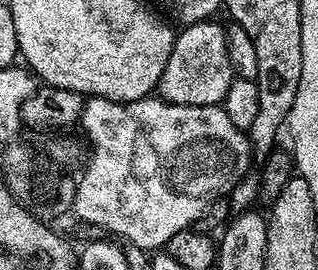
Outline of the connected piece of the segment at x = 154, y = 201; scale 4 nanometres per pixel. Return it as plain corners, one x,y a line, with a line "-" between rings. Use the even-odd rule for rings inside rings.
157,96
141,98
137,102
89,98
79,126
85,129
93,151
77,179
72,213
89,225
106,230
109,233
106,235
126,238
124,241
128,245
138,246
146,252
165,247
175,232
190,229
206,206
217,198
228,196
251,170
249,135
231,124
231,116
227,116
220,105
175,106

